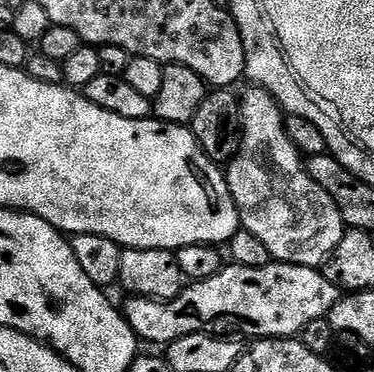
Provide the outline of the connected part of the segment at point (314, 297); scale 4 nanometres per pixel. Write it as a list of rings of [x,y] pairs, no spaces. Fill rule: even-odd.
[[[234,263],[228,264],[226,267],[220,269],[217,275],[213,275],[204,281],[196,281],[188,284],[186,289],[181,291],[181,295],[177,295],[177,299],[172,301],[154,301],[148,297],[137,297],[134,295],[128,296],[127,302],[124,303],[123,309],[121,308],[122,316],[127,322],[127,327],[135,332],[136,338],[140,342],[152,341],[155,345],[166,347],[171,342],[181,339],[185,335],[193,335],[194,333],[214,333],[216,335],[242,335],[244,338],[251,337],[250,339],[266,339],[268,337],[285,337],[288,339],[295,339],[303,332],[303,328],[309,323],[313,323],[322,317],[330,318],[331,308],[339,302],[341,291],[336,285],[328,279],[318,268],[309,265],[284,265],[282,263],[272,263],[265,267],[241,267]]]

